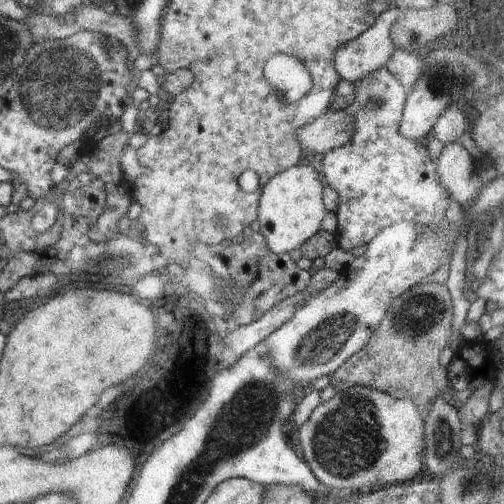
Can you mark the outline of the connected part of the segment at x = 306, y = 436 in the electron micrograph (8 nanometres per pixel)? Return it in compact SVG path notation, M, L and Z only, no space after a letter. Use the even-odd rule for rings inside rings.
M352 386L320 404L299 426L298 436L306 463L331 493L333 490L352 490L353 494L366 494L387 485L415 480L426 473L423 464L426 412L412 399L395 399L379 390Z

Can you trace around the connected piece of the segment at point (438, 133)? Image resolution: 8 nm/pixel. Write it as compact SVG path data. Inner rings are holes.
M452 104L438 117L429 137L436 137L444 145L459 142L468 125L469 121L463 113L462 105Z

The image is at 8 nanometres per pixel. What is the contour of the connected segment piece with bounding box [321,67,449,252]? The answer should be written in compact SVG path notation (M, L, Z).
M387 67L375 70L366 76L363 76L359 81L353 83L354 92L350 98L349 107L346 109L354 119L354 132L351 136L351 139L344 146L329 150L325 152L322 156L322 172L324 172L324 184L328 184L332 187L339 196L338 208L336 209L336 214L338 218L337 228L335 234L337 235L338 247L342 248L346 252L352 252L352 249L356 246L362 246L363 244L368 244L371 241L372 235L376 234L376 231L380 231L384 227L388 226L392 222L400 221L410 221L416 224L423 224L428 227L437 227L438 223L441 223L445 220L445 206L446 201L449 198L448 191L440 184L439 176L436 172L436 161L431 159L429 155L426 142L417 142L416 139L406 136L404 133L401 133L399 127L401 126L401 120L403 115L403 110L405 107L405 102L408 96L409 90L404 86L400 81L397 81L397 78L387 69Z

